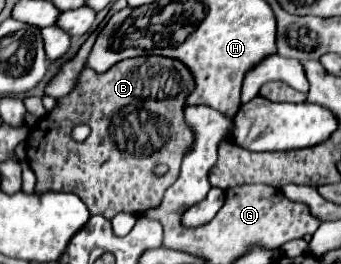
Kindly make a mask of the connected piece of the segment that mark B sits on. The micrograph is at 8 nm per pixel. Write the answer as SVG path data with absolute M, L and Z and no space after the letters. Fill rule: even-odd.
M161 55L123 59L105 73L97 73L89 67L83 69L77 87L67 97L59 99L51 113L35 123L29 139L25 141L27 163L37 175L35 193L73 193L87 205L91 215L103 215L105 219L111 219L115 213L119 213L119 209L125 213L143 213L145 209L159 205L165 189L179 177L181 153L195 143L195 133L185 121L185 101L193 89L195 79L189 67L179 59ZM81 123L91 127L91 135L83 143L75 143L71 131ZM157 165L167 165L169 171L165 175L155 175L153 169Z

